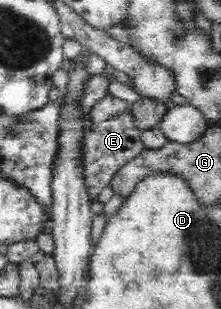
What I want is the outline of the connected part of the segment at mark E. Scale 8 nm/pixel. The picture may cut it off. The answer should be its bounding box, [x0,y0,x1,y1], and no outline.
[84,100,145,202]

